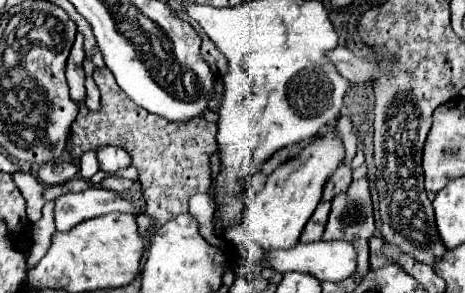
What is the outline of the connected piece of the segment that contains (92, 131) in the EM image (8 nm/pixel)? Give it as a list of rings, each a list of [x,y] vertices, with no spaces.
[[[97,68],[93,78],[101,90],[101,110],[91,114],[85,106],[81,106],[79,116],[73,122],[73,156],[79,158],[85,150],[97,150],[103,144],[125,148],[133,158],[133,166],[139,170],[139,184],[147,202],[145,214],[159,220],[157,228],[179,214],[185,214],[189,210],[189,198],[199,192],[207,194],[211,188],[209,158],[217,150],[217,124],[195,120],[195,124],[179,128],[177,124],[151,116],[151,112],[139,108],[115,84],[115,78],[107,68]]]

